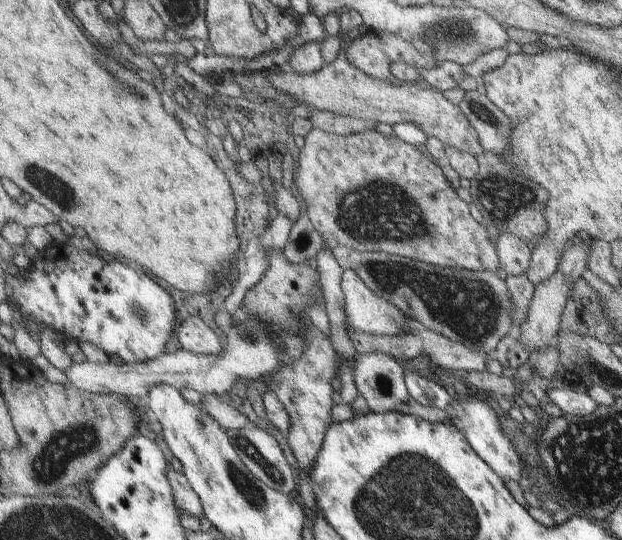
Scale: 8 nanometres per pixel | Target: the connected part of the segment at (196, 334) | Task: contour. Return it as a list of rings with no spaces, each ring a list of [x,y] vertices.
[[[190,316],[178,330],[179,344],[196,354],[214,354],[220,356],[224,350],[222,338],[218,332],[200,316]]]

